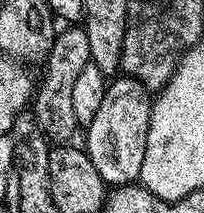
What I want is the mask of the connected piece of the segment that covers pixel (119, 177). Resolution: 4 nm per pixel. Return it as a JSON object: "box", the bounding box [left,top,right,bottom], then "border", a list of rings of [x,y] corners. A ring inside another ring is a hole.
{"box":[83,76,153,187],"border":[[[117,76],[106,85],[99,112],[95,112],[91,124],[84,131],[83,149],[89,155],[91,164],[95,164],[95,172],[99,172],[101,179],[110,187],[133,184],[140,179],[153,104],[150,91],[139,80]]]}

